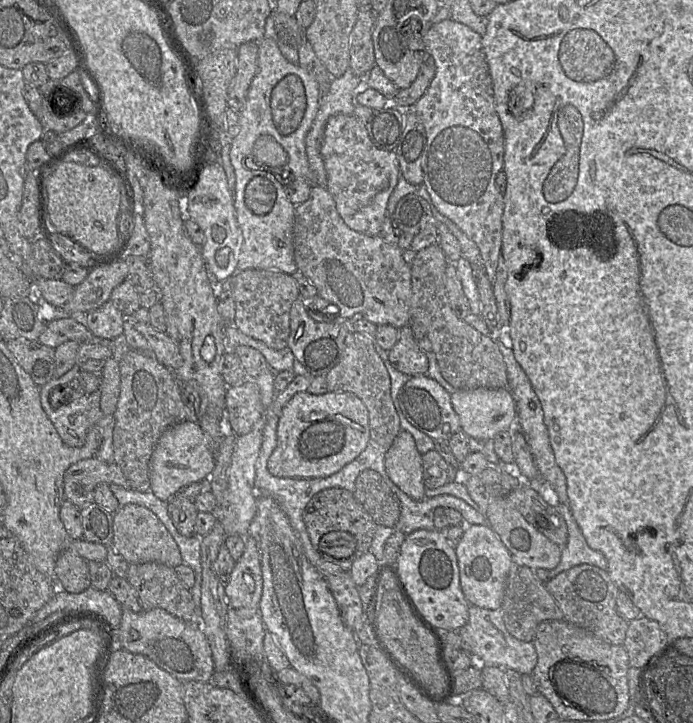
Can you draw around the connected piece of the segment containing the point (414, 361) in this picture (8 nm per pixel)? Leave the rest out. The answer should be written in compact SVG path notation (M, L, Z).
M409 325L399 329L396 344L388 351L391 365L409 376L425 375L428 371L428 358L416 344Z

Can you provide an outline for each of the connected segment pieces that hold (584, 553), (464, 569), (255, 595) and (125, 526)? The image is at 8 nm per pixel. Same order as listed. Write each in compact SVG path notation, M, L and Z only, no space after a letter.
M557 504L555 507L563 516L568 530L568 539L565 547L561 547L560 563L548 571L548 579L552 579L561 572L580 564L589 564L607 570L608 562L605 556L593 550L586 542L568 504Z
M488 524L467 525L455 547L460 587L469 605L487 610L501 609L512 557Z
M249 535L244 537L244 552L235 563L229 582L225 585L225 594L230 608L234 608L241 617L252 617L258 613L259 602L262 596L262 571L257 542Z
M128 504L120 506L114 513L111 544L128 564L156 562L175 568L183 563L178 545L169 531L152 511L143 506Z

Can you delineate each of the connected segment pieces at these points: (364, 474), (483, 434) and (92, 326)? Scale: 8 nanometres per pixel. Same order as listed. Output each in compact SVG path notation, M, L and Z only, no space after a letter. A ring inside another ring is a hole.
M365 469L358 475L353 496L376 525L395 527L400 517L400 502L377 471Z
M476 388L473 390L456 390L451 395L451 404L460 419L461 431L470 438L489 440L506 430L512 430L516 425L516 403L506 388L487 389Z
M109 300L80 318L95 337L121 340L125 317Z

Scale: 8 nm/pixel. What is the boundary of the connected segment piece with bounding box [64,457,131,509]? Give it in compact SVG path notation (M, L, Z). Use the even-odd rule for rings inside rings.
M95 457L71 465L64 473L64 496L82 509L94 502L94 489L100 483L116 484L130 488L129 480L115 462L105 462Z

